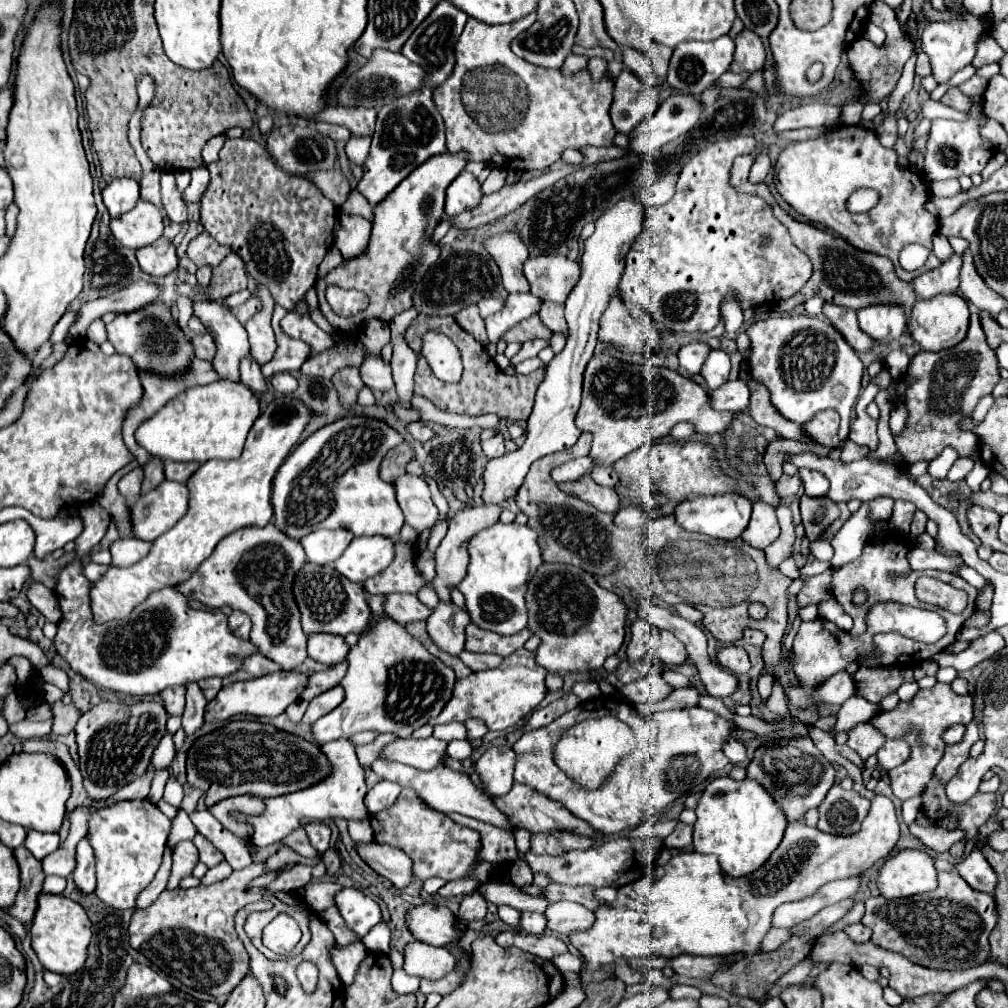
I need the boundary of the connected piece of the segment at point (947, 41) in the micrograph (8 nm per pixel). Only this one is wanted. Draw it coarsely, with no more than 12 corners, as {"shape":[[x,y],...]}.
{"shape":[[986,19],[934,21],[920,37],[938,85],[970,65]]}

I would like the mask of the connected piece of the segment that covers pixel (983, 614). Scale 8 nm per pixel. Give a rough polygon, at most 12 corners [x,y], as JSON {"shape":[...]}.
{"shape":[[974,611],[964,627],[986,627],[988,611]]}

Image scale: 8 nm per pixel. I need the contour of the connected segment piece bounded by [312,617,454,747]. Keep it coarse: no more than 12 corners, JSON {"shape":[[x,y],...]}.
{"shape":[[390,617],[350,649],[318,747],[368,729],[408,737],[454,671]]}

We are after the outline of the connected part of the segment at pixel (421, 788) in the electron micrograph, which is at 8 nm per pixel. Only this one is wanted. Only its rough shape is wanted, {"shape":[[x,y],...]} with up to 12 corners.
{"shape":[[376,759],[382,779],[414,789],[444,813],[514,833],[494,801],[462,771]]}

